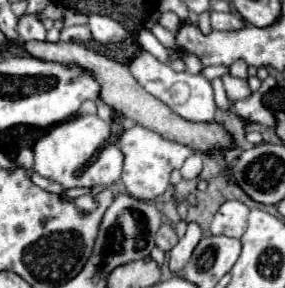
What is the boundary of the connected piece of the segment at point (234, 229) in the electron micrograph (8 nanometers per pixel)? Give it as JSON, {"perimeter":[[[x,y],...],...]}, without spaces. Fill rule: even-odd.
{"perimeter":[[[226,201],[218,213],[214,215],[214,221],[210,225],[212,235],[226,235],[240,239],[246,231],[246,219],[248,219],[248,207],[240,201]]]}

